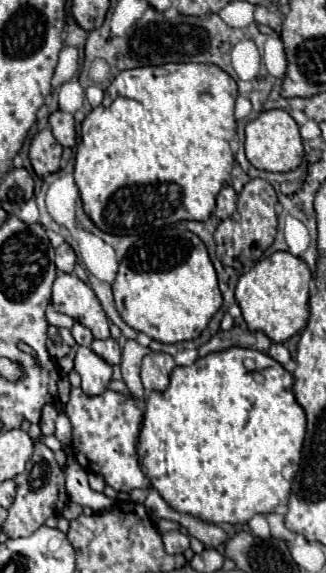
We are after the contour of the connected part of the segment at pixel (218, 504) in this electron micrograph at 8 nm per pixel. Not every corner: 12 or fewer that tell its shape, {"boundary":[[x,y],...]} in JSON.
{"boundary":[[231,347],[151,391],[139,459],[177,511],[289,501],[293,375]]}

